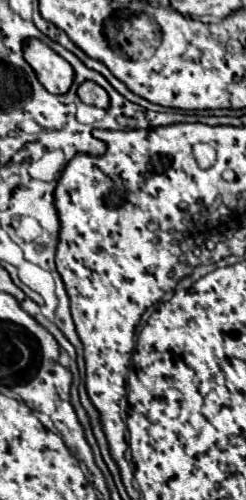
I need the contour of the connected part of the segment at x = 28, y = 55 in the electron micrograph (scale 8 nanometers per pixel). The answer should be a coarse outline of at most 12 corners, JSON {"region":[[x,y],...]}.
{"region":[[25,39],[25,61],[43,87],[65,93],[73,67],[49,45]]}

